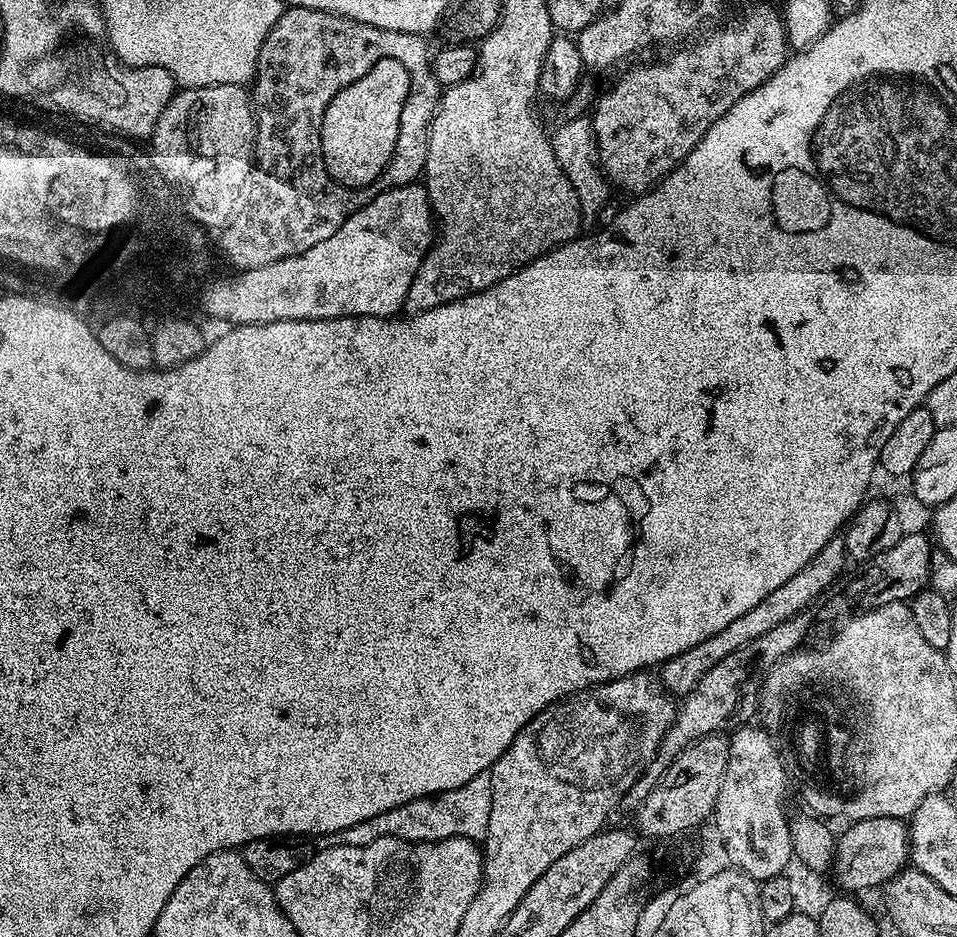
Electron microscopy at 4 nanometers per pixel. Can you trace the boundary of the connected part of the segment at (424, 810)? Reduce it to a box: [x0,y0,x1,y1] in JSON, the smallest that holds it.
[318,772,491,848]

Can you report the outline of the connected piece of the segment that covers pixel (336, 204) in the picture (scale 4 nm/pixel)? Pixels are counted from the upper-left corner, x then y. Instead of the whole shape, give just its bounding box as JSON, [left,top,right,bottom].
[219,7,442,270]

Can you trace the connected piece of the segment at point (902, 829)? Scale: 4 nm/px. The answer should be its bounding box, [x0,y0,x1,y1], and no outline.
[834,818,910,894]

